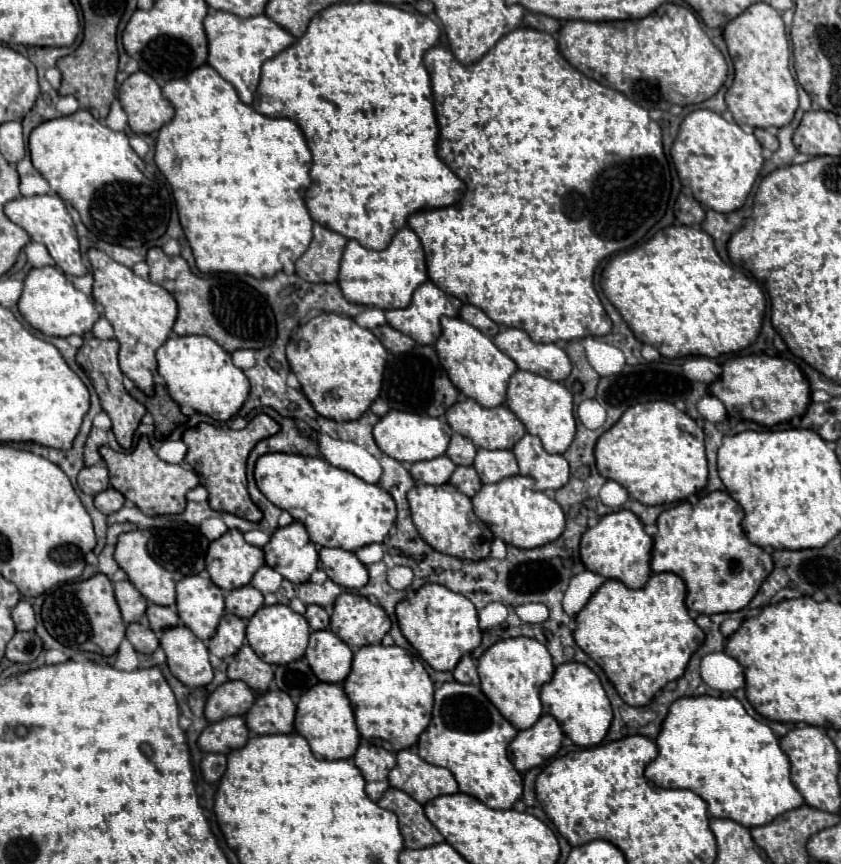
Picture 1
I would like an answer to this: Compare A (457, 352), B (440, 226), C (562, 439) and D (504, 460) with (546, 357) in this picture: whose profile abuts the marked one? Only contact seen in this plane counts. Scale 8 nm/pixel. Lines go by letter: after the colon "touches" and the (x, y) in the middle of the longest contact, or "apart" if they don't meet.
A: touches (504, 353)
B: touches (529, 335)
C: touches (539, 374)
D: apart

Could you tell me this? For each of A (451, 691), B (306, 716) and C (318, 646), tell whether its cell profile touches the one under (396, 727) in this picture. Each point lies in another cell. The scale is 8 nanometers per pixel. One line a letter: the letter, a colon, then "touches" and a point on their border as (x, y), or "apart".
A: touches (430, 716)
B: touches (352, 711)
C: touches (350, 668)

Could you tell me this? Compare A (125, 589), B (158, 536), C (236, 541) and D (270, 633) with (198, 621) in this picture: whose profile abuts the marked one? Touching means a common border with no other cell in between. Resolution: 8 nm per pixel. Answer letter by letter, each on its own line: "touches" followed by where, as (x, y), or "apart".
A: apart
B: touches (179, 580)
C: touches (214, 582)
D: apart

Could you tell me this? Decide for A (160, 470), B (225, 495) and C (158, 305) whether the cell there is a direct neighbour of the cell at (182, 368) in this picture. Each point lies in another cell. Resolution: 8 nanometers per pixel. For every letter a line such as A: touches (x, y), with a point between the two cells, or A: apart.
A: apart
B: touches (215, 422)
C: touches (157, 350)

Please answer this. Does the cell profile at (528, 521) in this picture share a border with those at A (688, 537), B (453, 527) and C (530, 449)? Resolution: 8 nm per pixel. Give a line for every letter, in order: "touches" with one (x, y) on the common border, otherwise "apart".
A: apart
B: touches (481, 519)
C: touches (531, 483)

